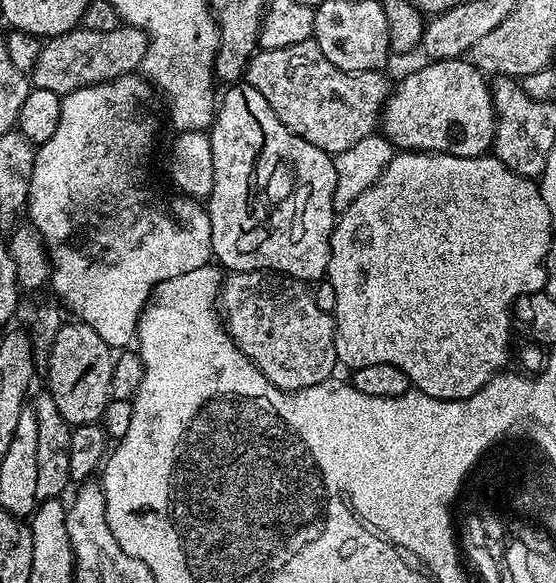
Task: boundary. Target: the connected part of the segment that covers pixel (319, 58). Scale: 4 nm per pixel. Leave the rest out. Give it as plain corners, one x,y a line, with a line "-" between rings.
312,38
276,50
264,48
255,52
244,80
264,94
268,106
292,134
331,154
356,146
360,138
375,135
392,91
391,81
386,81
382,74
367,78
332,66

